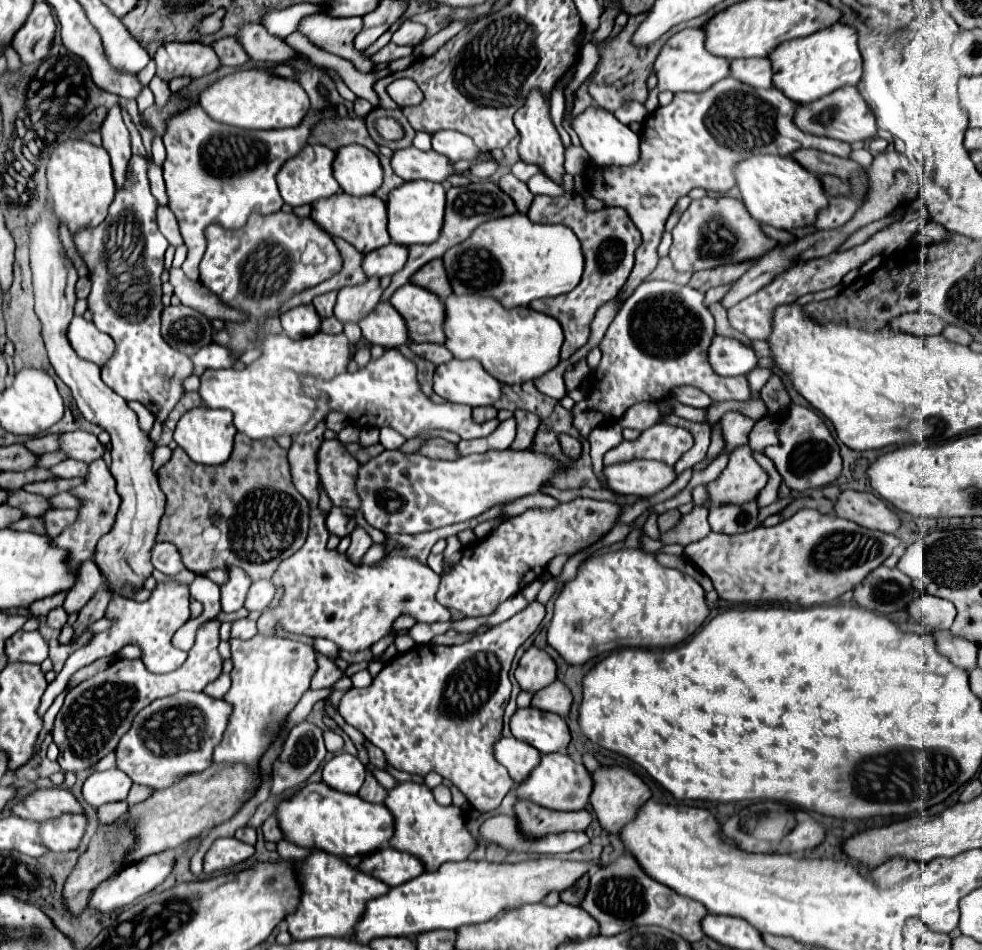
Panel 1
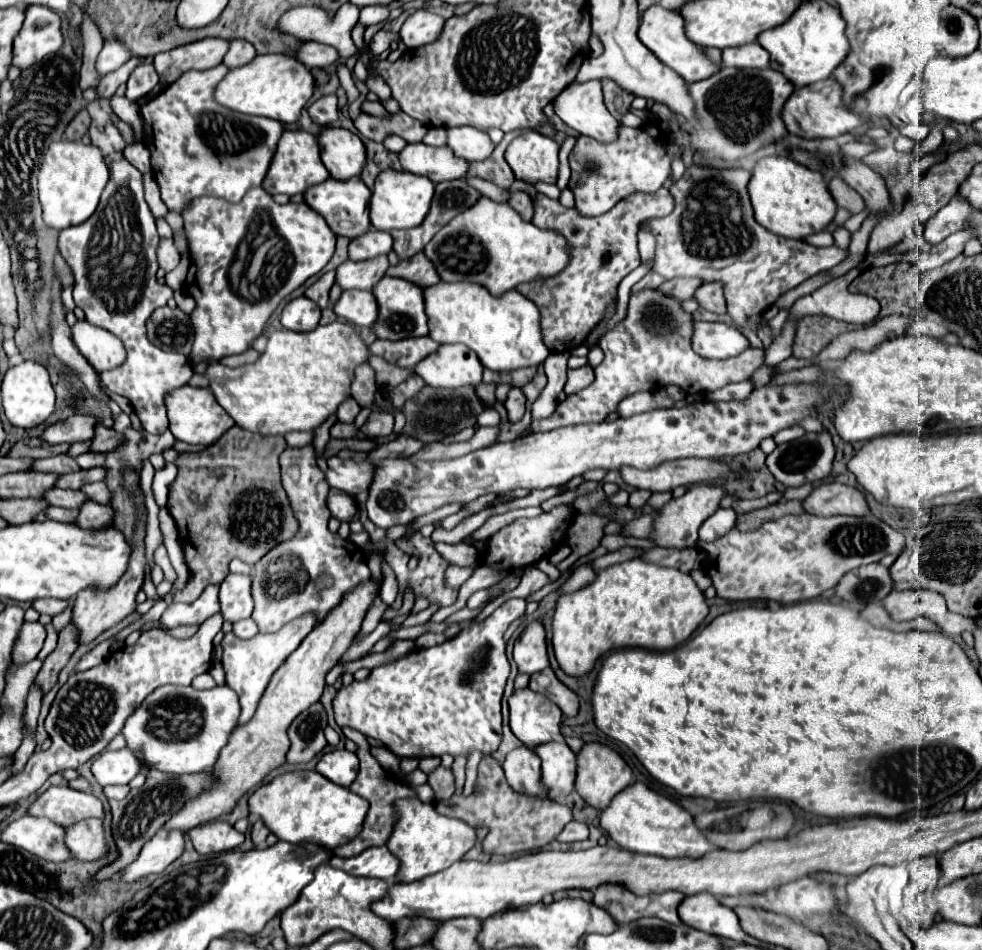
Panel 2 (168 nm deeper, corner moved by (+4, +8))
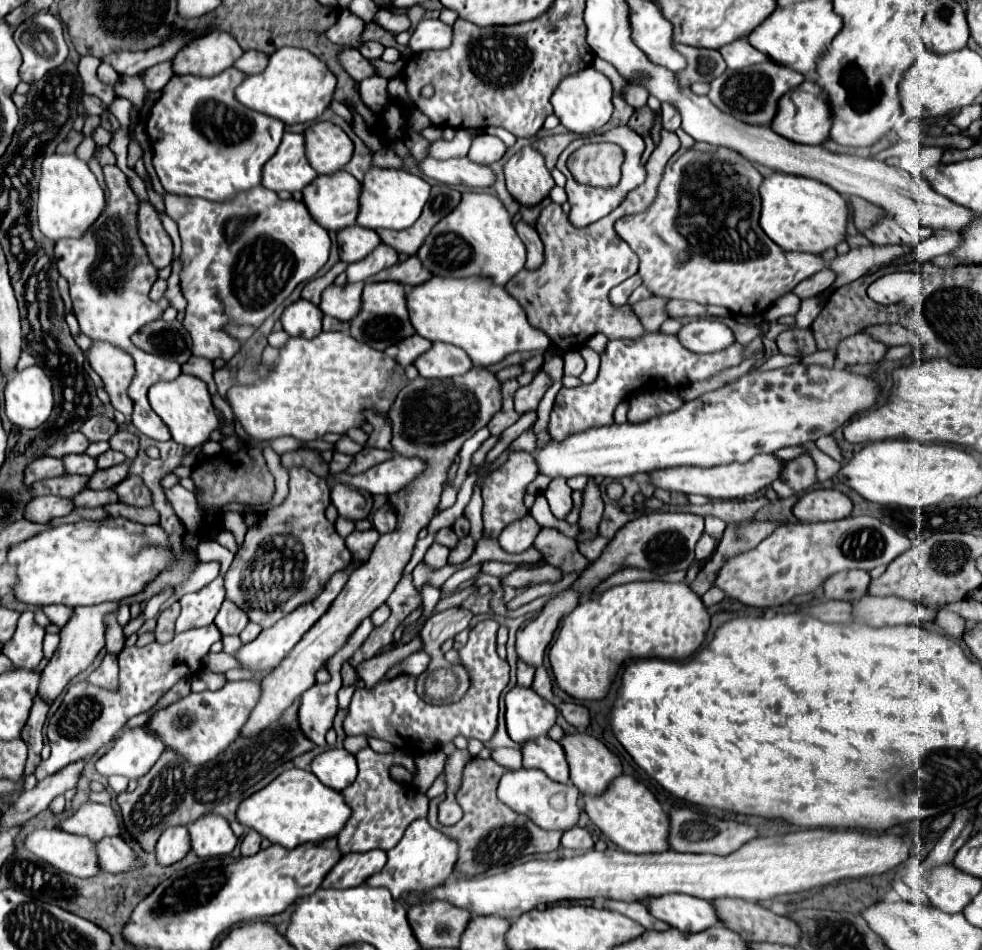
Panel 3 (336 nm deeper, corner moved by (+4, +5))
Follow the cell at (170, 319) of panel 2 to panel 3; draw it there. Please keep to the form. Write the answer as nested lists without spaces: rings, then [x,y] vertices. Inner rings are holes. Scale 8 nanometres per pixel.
[[[156,319],[132,335],[132,343],[152,355],[176,359],[180,365],[192,355],[192,339],[180,321]]]

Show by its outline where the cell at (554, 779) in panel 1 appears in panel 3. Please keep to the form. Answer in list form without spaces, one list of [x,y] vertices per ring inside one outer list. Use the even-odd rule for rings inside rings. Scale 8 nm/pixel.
[[[538,737],[532,741],[526,741],[522,745],[522,767],[524,769],[540,769],[550,779],[558,783],[568,783],[568,763],[566,755],[558,741],[550,737]]]

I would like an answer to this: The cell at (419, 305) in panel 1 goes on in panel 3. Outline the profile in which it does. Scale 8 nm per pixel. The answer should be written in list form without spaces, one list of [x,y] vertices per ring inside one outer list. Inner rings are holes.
[[[366,283],[362,291],[362,307],[358,315],[350,321],[350,335],[366,343],[378,351],[384,351],[392,343],[400,343],[400,339],[406,339],[408,335],[414,335],[414,327],[408,317],[406,309],[406,291],[400,287],[400,283]]]

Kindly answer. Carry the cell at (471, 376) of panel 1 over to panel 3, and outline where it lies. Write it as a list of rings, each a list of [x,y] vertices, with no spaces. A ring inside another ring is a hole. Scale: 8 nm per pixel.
[[[436,341],[424,355],[414,361],[414,367],[426,379],[446,379],[470,371],[472,361],[458,347]]]

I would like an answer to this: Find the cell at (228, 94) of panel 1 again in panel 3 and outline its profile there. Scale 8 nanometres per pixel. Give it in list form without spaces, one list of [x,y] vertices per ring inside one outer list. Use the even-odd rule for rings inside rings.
[[[284,47],[270,55],[270,63],[262,73],[250,75],[236,89],[236,99],[246,107],[276,117],[286,125],[310,123],[330,107],[336,91],[336,75],[316,55],[298,47]]]

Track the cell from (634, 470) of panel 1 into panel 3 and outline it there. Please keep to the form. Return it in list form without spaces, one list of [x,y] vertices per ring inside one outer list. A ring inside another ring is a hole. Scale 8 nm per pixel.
[[[756,455],[756,459],[750,459],[748,463],[728,463],[728,465],[714,465],[714,467],[672,467],[672,469],[660,469],[652,471],[650,479],[654,487],[680,491],[680,493],[700,493],[708,495],[710,499],[744,499],[760,489],[772,485],[780,471],[782,461],[774,455]]]

